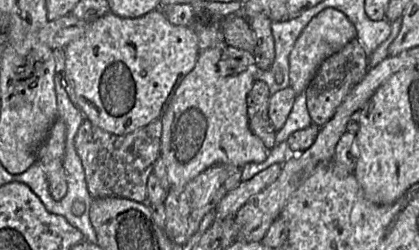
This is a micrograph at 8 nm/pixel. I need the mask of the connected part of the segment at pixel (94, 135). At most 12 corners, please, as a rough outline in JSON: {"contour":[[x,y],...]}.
{"contour":[[89,120],[74,145],[93,198],[148,203],[162,121],[126,135]]}

